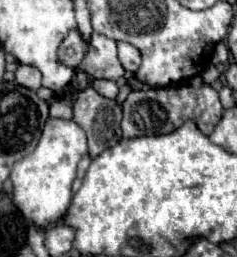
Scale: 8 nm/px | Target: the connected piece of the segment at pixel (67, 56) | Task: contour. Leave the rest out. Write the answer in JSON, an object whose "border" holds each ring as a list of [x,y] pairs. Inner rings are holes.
{"border":[[[71,30],[67,34],[67,38],[63,40],[63,44],[59,46],[59,60],[71,68],[77,68],[79,62],[83,60],[85,56],[85,44],[81,40],[81,34],[79,30]]]}

